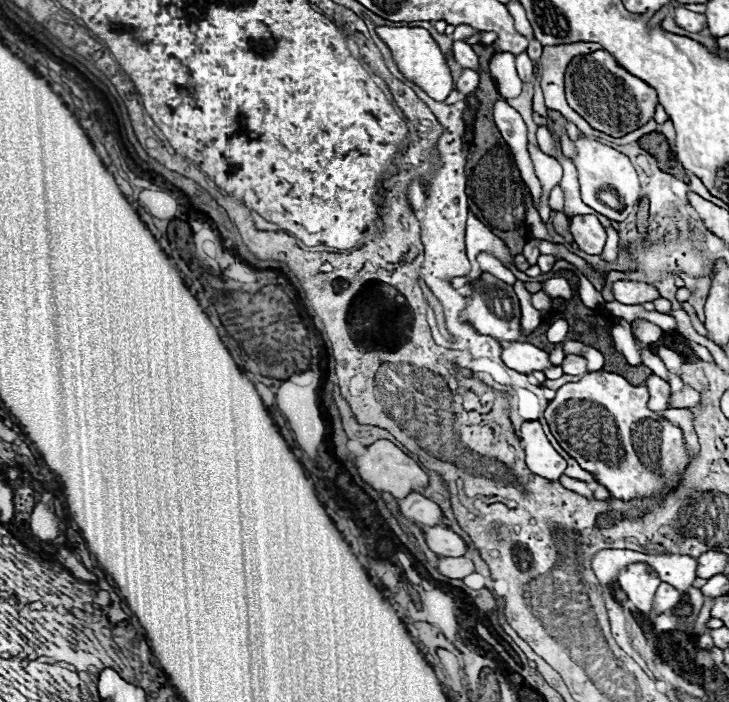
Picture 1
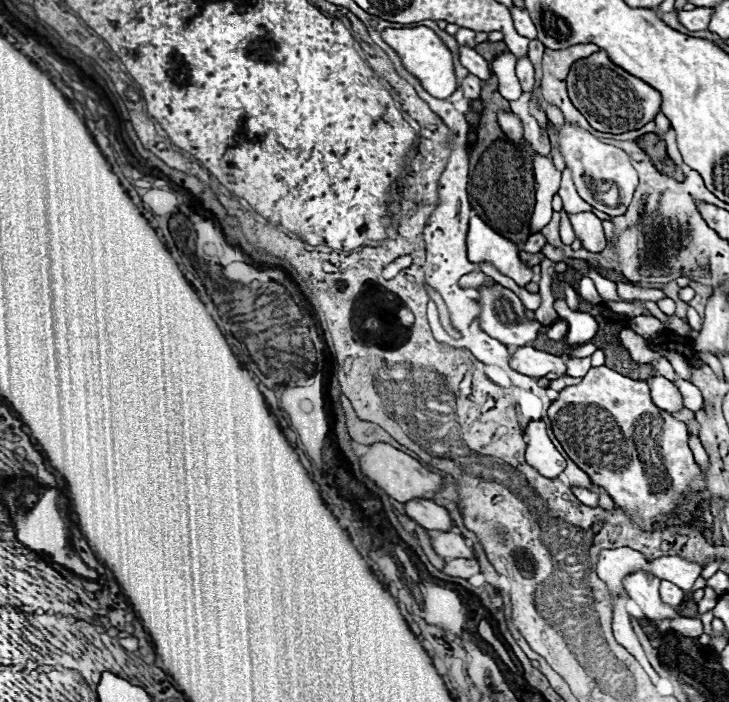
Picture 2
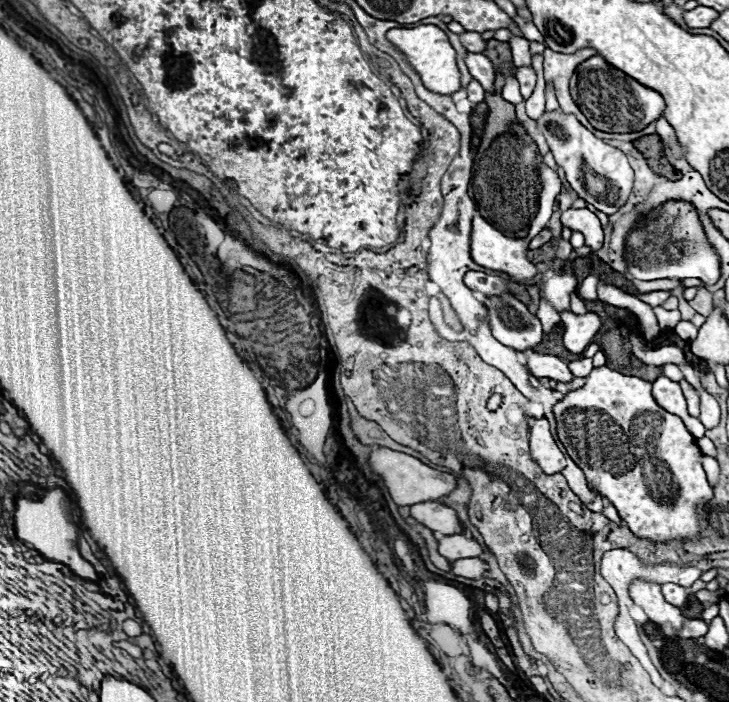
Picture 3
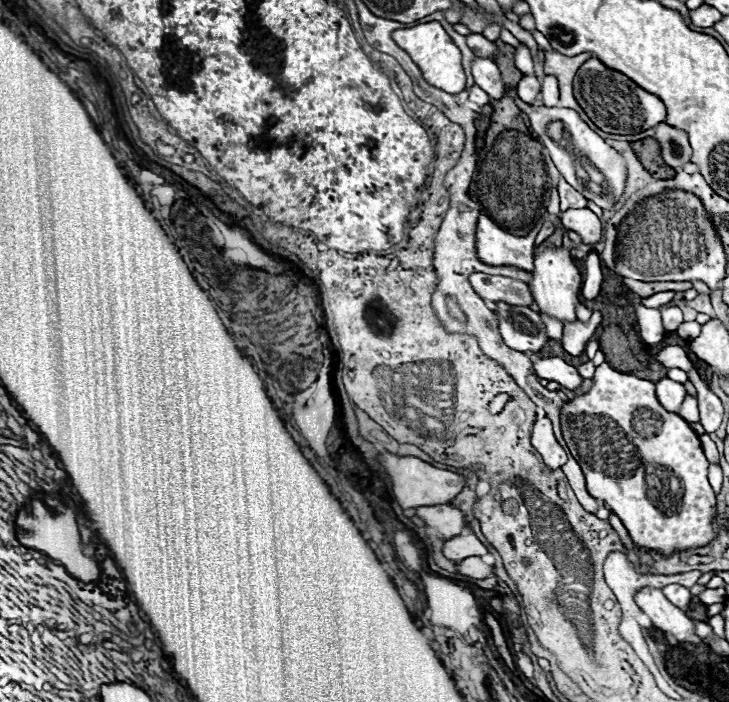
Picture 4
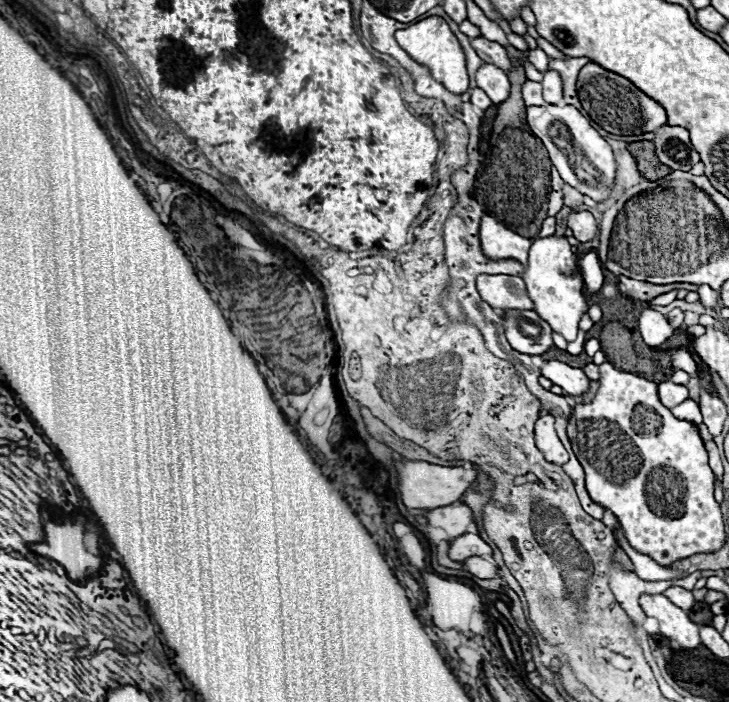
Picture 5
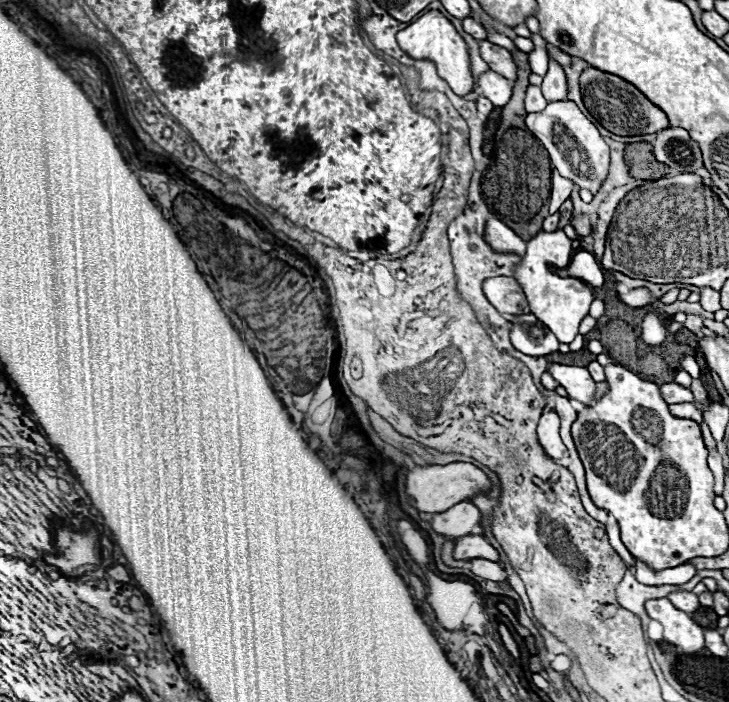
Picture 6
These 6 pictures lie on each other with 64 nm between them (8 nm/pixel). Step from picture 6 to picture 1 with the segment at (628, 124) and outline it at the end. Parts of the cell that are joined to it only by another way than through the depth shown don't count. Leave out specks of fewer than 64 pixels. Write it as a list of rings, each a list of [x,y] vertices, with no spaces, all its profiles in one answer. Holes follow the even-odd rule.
[[[598,50],[590,54],[574,56],[566,68],[566,98],[568,104],[584,118],[592,128],[620,138],[640,126],[644,126],[654,116],[654,106],[658,104],[656,90],[644,84],[644,80],[632,76],[614,60],[610,52]]]

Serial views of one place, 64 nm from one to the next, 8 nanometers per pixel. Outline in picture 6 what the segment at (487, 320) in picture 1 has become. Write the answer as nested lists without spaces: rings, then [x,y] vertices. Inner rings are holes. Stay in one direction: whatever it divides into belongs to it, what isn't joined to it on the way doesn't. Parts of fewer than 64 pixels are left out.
[[[520,314],[512,320],[512,346],[528,356],[546,356],[558,350],[556,336],[534,314]]]

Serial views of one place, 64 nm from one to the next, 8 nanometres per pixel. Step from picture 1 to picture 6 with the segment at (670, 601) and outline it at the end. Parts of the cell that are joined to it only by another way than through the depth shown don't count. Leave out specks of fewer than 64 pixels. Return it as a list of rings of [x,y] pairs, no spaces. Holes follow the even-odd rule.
[[[686,590],[670,592],[666,598],[668,598],[668,600],[670,600],[678,610],[682,610],[682,612],[686,612],[686,614],[696,612],[696,610],[698,610],[698,606],[700,606],[700,602],[698,602],[696,594],[694,594],[694,592],[686,592]]]

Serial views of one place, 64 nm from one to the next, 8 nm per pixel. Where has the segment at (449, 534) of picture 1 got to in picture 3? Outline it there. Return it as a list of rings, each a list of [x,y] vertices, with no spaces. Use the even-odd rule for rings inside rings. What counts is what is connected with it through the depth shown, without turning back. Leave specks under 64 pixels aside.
[[[462,534],[438,536],[438,552],[450,562],[460,558],[476,558],[482,554],[482,548],[476,540],[468,540]]]

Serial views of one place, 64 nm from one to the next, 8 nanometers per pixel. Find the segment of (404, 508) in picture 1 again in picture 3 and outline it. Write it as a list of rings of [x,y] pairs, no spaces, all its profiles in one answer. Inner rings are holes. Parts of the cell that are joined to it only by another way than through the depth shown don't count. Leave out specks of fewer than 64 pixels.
[[[418,502],[410,506],[410,516],[416,518],[420,524],[430,528],[432,532],[450,536],[460,532],[460,522],[458,516],[452,508],[440,504],[440,502]]]

